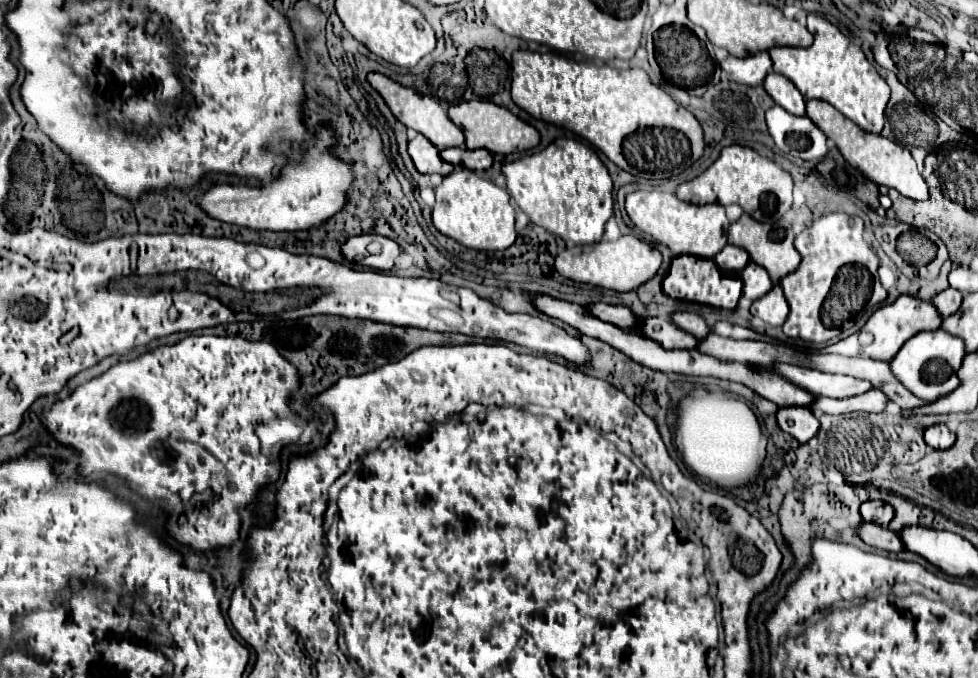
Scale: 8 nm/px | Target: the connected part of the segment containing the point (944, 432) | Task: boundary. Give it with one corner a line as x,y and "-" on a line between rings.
932,425
924,431
924,439
932,449
950,449
954,445
954,433
946,425

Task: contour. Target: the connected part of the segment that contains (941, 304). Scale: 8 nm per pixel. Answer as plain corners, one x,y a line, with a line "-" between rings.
946,289
942,293
938,293
934,299
932,299
932,305
936,307
936,311
940,311
940,317
946,319
948,315
954,315
954,311
960,309
960,303
962,303
962,297
960,291
956,289

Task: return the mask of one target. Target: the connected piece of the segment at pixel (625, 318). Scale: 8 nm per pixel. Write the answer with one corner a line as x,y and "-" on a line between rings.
594,303
594,305
588,305
586,309
588,309
588,313
592,313
594,317
598,317
600,321
612,323
612,325
622,327
622,329
632,329
634,323
636,323
636,315
634,315
628,307
622,307
622,305

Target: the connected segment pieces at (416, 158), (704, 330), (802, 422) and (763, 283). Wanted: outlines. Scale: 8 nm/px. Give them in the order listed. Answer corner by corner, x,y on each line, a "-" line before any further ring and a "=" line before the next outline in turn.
416,135
408,143
408,153
420,173
438,173
442,177
452,173
452,165
440,159
440,151
424,135
=
674,311
670,315
670,321
674,325
678,325
680,329
688,331
690,335
694,335
696,339
702,339
710,333
710,327
704,323
704,319
700,315
694,315
694,313
686,313
686,311
=
780,407
776,415
778,427
784,433
790,433
800,443
812,439
820,429
818,419
812,415
812,411
808,411
808,407
=
750,261
740,275
742,275
742,283
744,283
742,295
750,301
764,297
772,289
772,281
768,277
768,271
764,267
756,265
754,261

